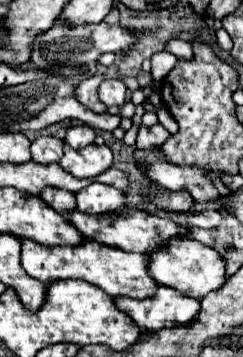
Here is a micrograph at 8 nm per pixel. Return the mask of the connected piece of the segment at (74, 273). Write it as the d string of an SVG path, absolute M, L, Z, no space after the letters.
M27 238L23 242L21 264L25 272L45 284L57 280L85 280L93 286L99 286L109 296L129 296L129 298L149 298L155 294L159 284L147 274L147 254L127 254L119 248L99 246L95 240L85 240L83 246L39 246Z

